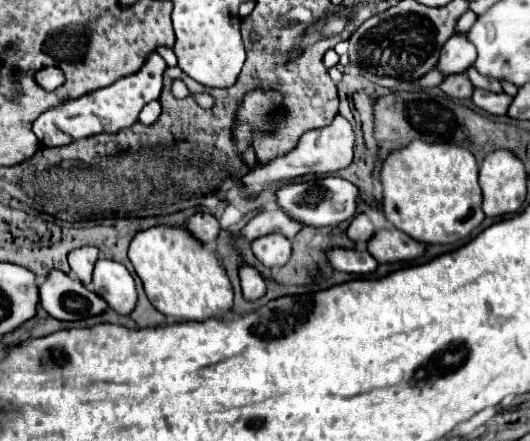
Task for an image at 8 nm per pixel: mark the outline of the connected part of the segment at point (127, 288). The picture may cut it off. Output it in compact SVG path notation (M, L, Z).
M100 257L94 265L92 291L100 295L116 313L128 315L136 305L136 287L128 269L112 259Z

